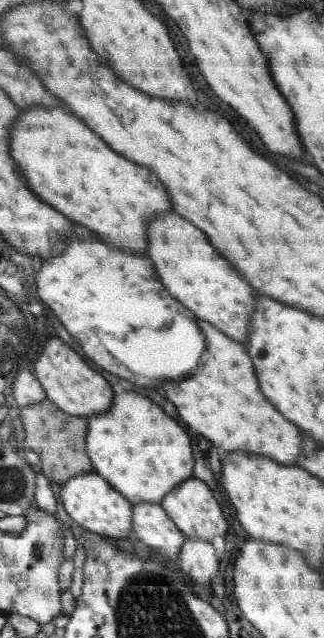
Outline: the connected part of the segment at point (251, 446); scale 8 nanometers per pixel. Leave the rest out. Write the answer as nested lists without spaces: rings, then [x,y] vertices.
[[[200,318],[196,321],[206,339],[208,351],[208,360],[198,367],[204,373],[194,373],[184,381],[166,381],[162,385],[166,399],[176,405],[182,421],[210,439],[216,447],[224,451],[264,455],[284,465],[296,465],[304,441],[303,432],[295,423],[282,417],[262,395],[247,346],[228,337],[212,322]]]

